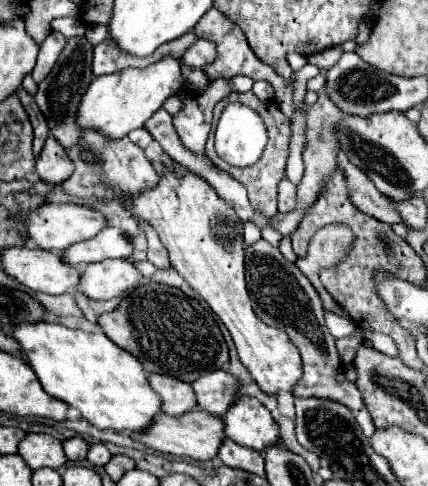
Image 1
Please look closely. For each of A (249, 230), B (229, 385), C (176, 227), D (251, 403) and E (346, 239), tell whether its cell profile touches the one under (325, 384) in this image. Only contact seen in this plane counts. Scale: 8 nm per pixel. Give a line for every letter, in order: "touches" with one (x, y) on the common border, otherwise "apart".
A: touches (253, 243)
B: apart
C: touches (270, 324)
D: apart
E: touches (311, 284)

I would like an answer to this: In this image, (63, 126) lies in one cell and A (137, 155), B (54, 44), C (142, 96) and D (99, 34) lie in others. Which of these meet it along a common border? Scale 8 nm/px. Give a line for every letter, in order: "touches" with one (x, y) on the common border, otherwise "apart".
A: touches (76, 142)
B: touches (56, 62)
C: touches (78, 106)
D: touches (88, 41)

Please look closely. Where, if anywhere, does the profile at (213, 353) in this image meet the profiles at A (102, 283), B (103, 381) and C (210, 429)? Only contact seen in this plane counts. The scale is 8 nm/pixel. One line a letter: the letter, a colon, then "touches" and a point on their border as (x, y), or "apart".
A: touches (133, 287)
B: touches (124, 350)
C: apart

